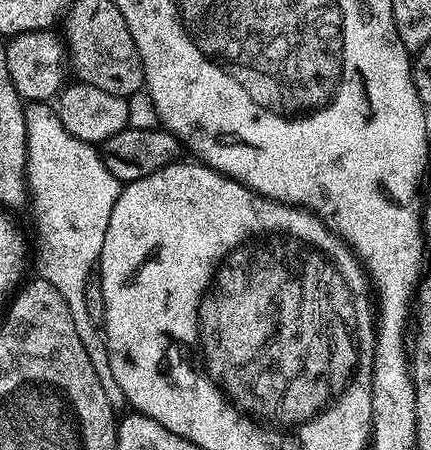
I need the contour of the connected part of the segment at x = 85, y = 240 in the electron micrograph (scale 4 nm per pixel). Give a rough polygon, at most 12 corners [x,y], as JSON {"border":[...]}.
{"border":[[53,105],[26,112],[38,270],[68,304],[103,384],[103,327],[84,280],[120,183]]}

